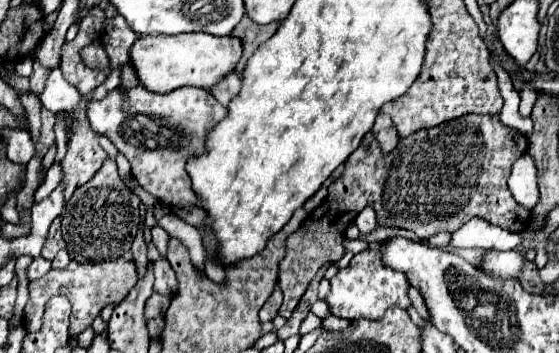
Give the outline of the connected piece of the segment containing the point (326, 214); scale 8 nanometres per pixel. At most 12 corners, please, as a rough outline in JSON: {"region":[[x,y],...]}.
{"region":[[461,116],[373,132],[287,240],[289,320],[365,206],[421,242],[471,218],[523,232],[507,188],[527,136]]}

